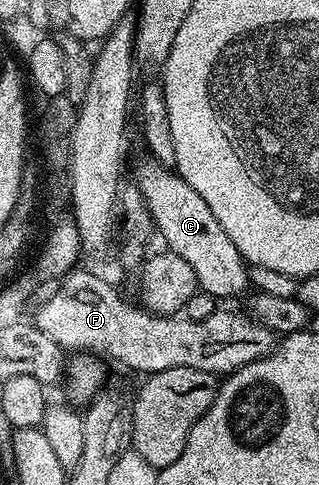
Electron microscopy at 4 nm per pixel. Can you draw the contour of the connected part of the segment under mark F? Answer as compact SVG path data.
M71 269L55 283L56 291L37 308L34 317L35 326L67 351L109 354L122 365L141 370L144 376L166 372L166 368L198 368L227 376L254 360L262 360L278 341L270 328L236 310L218 308L206 320L135 310L120 299L119 292L106 279L80 269Z

